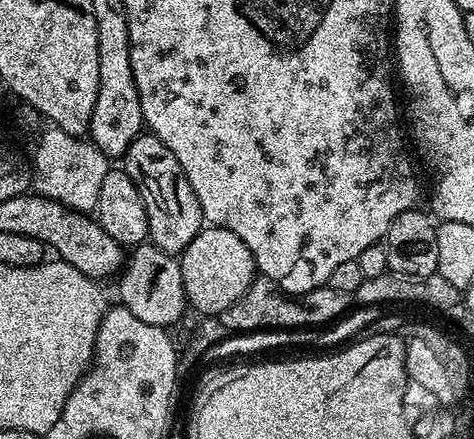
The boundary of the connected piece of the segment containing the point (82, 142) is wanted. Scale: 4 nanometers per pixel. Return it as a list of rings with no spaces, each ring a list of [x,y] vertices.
[[[47,125],[45,129],[34,150],[33,189],[73,210],[93,211],[96,196],[100,196],[100,184],[104,184],[104,176],[112,168],[111,159],[85,137],[72,136],[59,126]]]

